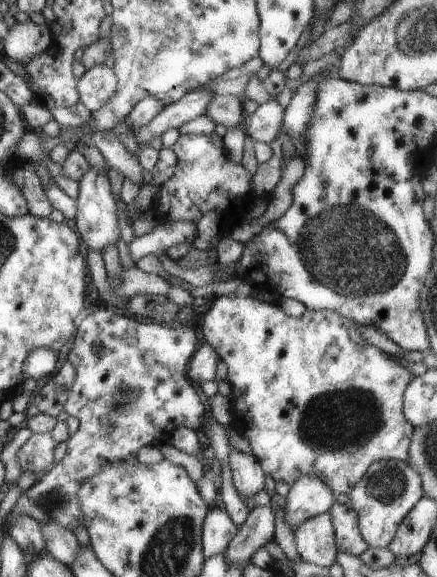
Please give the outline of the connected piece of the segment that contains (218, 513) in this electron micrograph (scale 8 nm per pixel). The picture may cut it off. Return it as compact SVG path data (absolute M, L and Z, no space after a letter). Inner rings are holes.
M218 506L210 509L203 521L201 539L205 557L223 554L237 531L238 526L232 522L226 510Z

